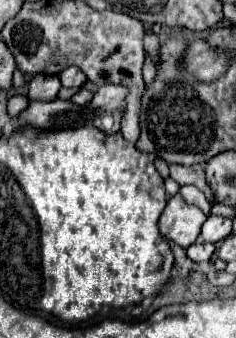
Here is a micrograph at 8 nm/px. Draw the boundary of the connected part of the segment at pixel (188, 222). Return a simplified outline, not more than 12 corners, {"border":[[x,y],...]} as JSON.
{"border":[[174,194],[158,220],[160,234],[178,246],[196,242],[204,212]]}

